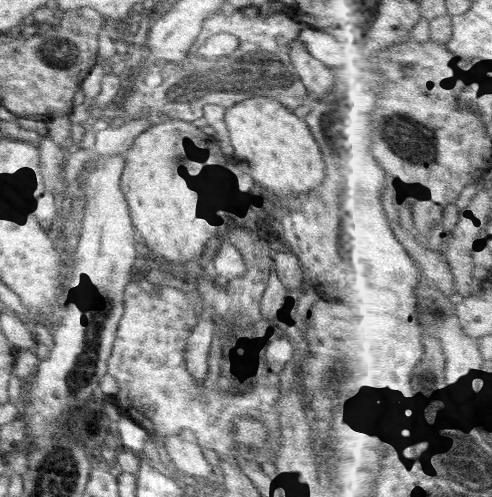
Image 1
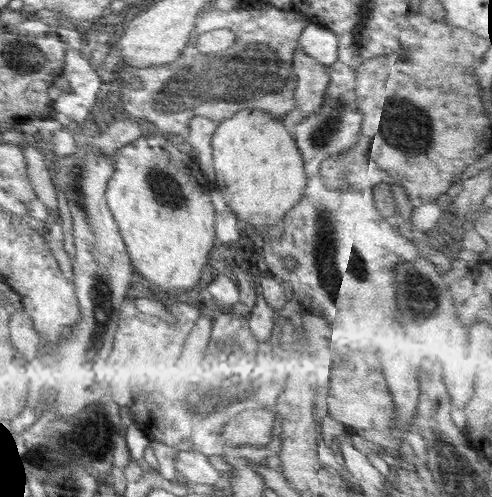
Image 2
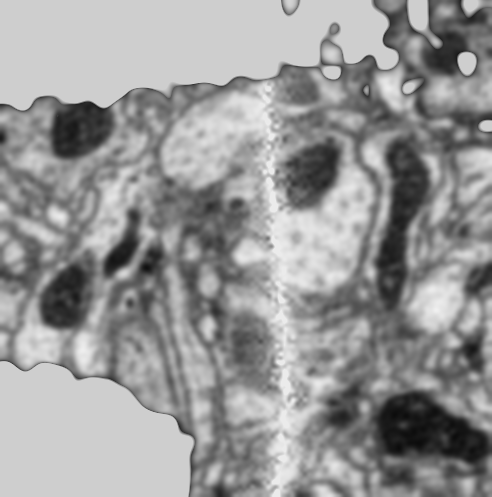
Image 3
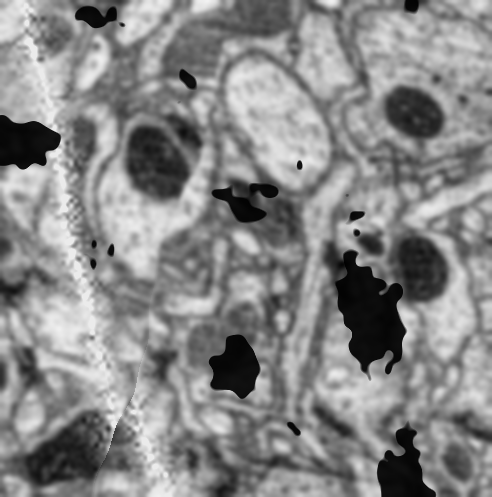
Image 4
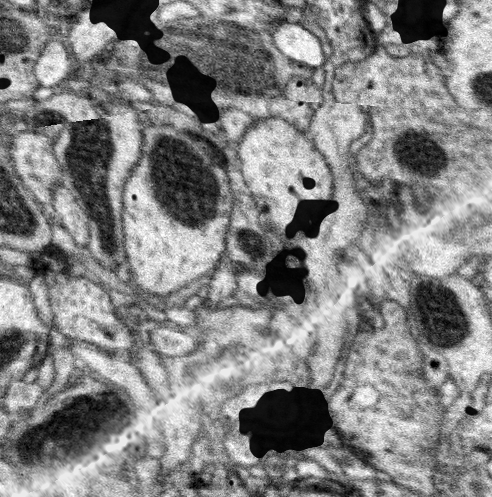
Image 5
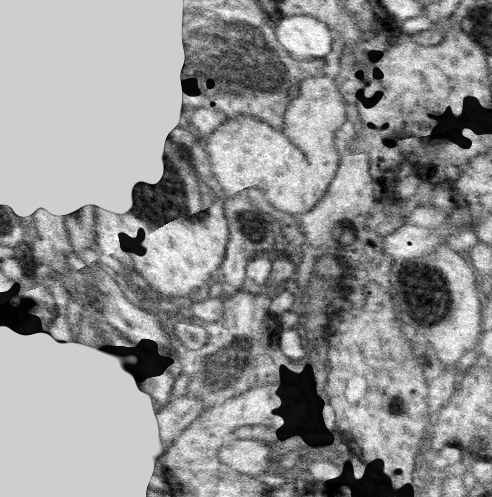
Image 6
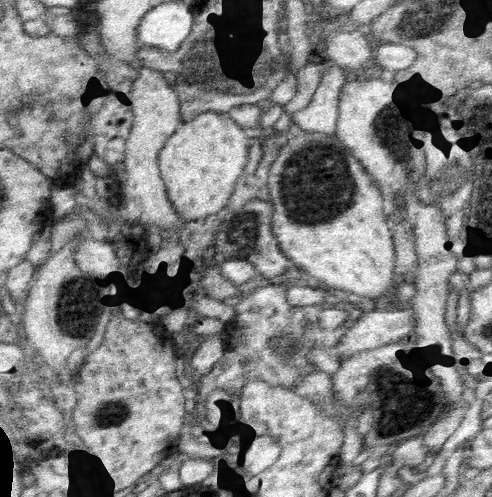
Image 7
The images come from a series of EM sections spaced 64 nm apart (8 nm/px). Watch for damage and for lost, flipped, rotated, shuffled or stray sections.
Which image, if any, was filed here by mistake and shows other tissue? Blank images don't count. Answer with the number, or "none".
none

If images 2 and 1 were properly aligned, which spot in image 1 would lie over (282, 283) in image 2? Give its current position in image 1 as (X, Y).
(297, 260)

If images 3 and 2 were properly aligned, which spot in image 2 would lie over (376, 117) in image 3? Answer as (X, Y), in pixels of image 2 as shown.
(99, 123)

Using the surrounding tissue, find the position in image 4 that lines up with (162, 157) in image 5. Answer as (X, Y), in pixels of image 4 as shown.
(136, 146)

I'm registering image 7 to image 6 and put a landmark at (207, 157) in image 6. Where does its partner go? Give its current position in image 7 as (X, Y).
(251, 150)

